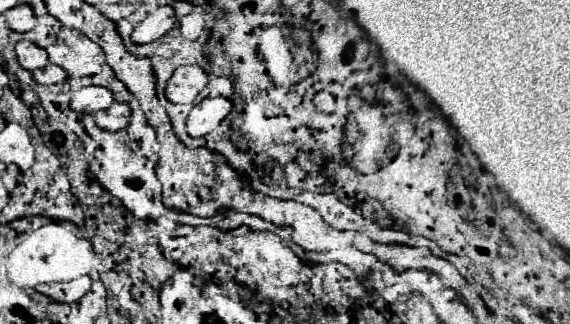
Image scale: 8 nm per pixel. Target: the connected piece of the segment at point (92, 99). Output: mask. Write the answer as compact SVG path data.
M90 85L90 87L80 87L80 89L72 91L68 105L76 113L92 113L98 109L106 109L112 101L114 99L112 99L108 89Z

